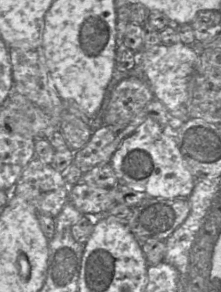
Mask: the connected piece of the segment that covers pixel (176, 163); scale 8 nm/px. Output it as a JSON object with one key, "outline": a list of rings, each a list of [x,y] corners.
{"outline":[[[154,120],[145,121],[132,135],[125,138],[112,156],[110,163],[121,184],[145,192],[150,197],[167,199],[188,198],[197,181],[184,163],[174,137],[174,130],[165,131]]]}

